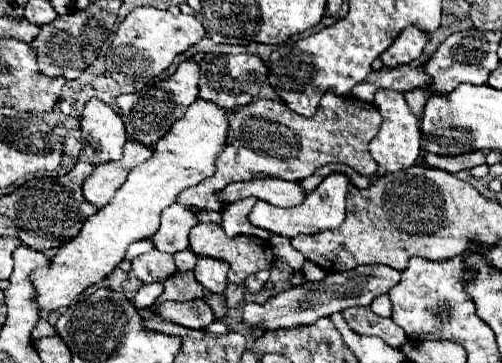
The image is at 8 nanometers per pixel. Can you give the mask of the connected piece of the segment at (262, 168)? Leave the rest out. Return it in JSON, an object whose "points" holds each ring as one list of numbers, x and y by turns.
{"points":[[324,92,318,104,318,112,312,118,304,118,292,112,278,100,254,100,230,114,228,144,216,158,214,176,202,180,198,186,186,188,178,196,178,204,192,212,200,210,224,210,220,192,232,182,246,182,256,178,280,178,280,180,304,180,314,174,316,168,342,162,354,168,362,176,372,176,378,164,368,152,370,140,378,134,382,116,368,104,346,96]]}

